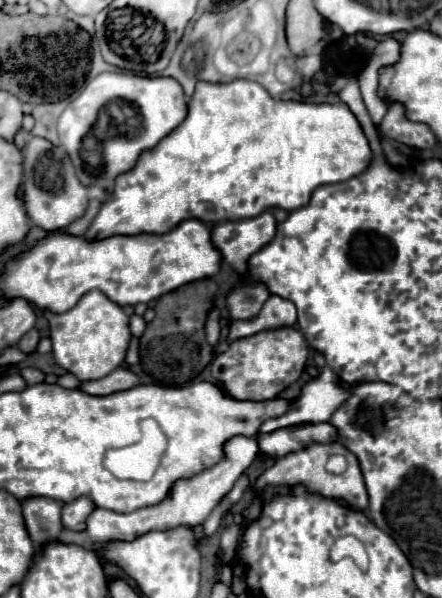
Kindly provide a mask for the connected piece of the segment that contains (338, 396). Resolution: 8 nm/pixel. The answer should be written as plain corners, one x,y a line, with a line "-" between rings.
326,367
318,379
306,383
296,397
292,409
282,417
264,421
262,431
270,433
282,427
300,425
300,423
322,423
330,421
332,413
348,399
350,391
340,387
340,377

